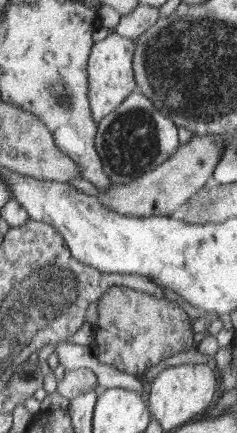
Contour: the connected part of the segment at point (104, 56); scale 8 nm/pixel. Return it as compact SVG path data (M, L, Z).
M116 30L110 31L107 37L94 44L89 55L89 105L92 107L93 118L100 124L102 118L108 116L122 105L126 98L130 97L136 79L134 79L133 59L137 43L121 36Z

